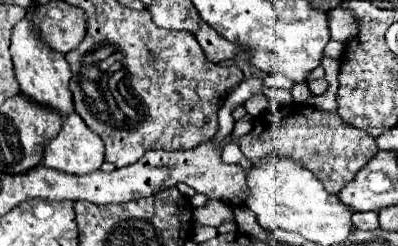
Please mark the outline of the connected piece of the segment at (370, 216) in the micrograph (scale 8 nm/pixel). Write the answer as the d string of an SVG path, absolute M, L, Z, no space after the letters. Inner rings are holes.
M355 212L353 222L357 224L357 228L361 230L377 230L379 222L377 222L377 212Z

